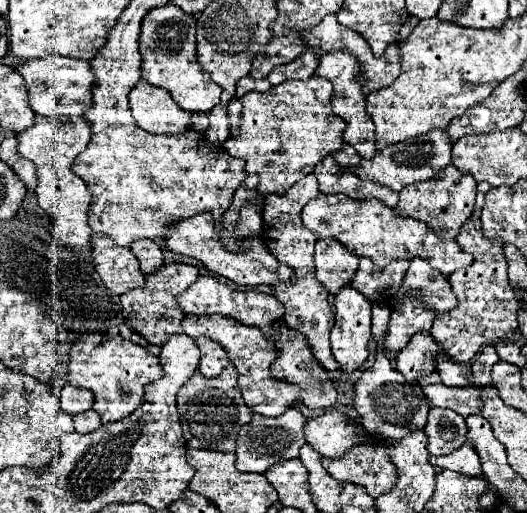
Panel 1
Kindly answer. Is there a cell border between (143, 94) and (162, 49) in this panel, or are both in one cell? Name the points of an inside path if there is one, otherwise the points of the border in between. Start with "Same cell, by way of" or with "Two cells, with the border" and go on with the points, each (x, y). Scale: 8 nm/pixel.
Two cells, with the border (140, 79), (151, 86), (163, 88), (163, 90), (166, 90), (171, 95), (177, 106), (192, 113)

